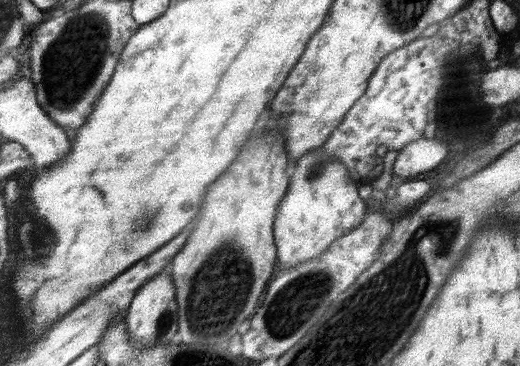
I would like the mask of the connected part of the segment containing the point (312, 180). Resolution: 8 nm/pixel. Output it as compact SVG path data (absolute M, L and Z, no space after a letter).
M319 148L308 151L298 161L287 194L275 219L275 243L279 245L282 267L298 266L329 250L341 236L365 220L366 206L358 194L356 181L341 162L334 162Z

